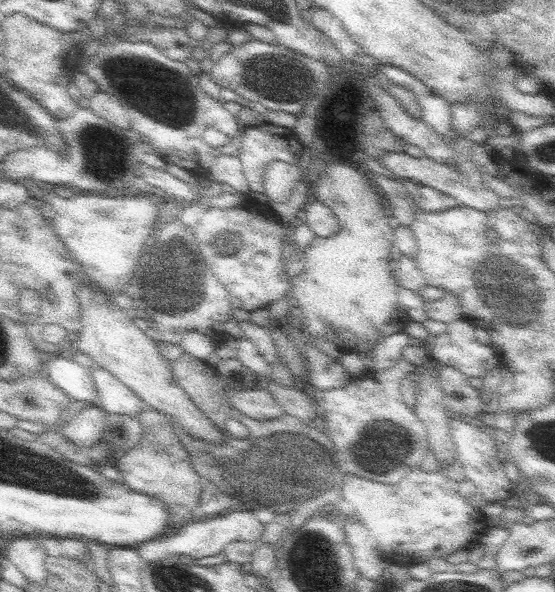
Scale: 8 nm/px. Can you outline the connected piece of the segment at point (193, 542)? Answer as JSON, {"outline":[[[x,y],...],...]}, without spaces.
{"outline":[[[230,510],[226,516],[216,516],[212,520],[198,520],[198,522],[190,522],[188,526],[184,526],[182,530],[174,532],[174,536],[168,538],[160,538],[160,540],[148,540],[138,548],[138,554],[142,556],[144,564],[150,562],[160,562],[166,558],[178,558],[178,556],[186,556],[192,560],[200,560],[204,556],[214,556],[214,554],[222,554],[222,550],[230,544],[230,542],[260,542],[262,532],[266,526],[262,526],[256,518],[254,512],[238,512],[238,510]]]}

